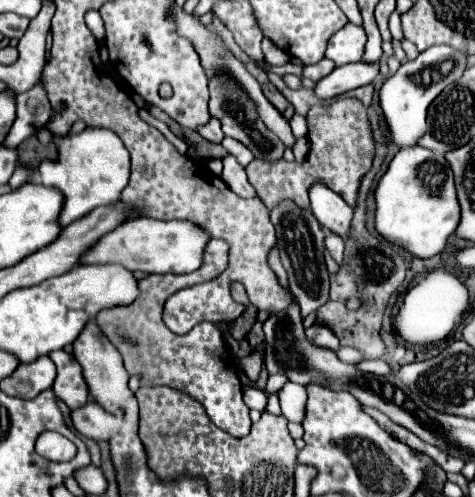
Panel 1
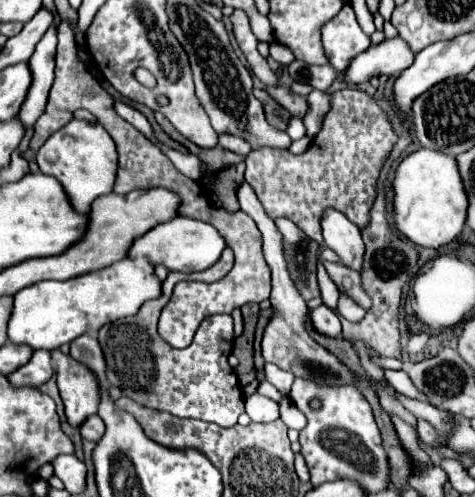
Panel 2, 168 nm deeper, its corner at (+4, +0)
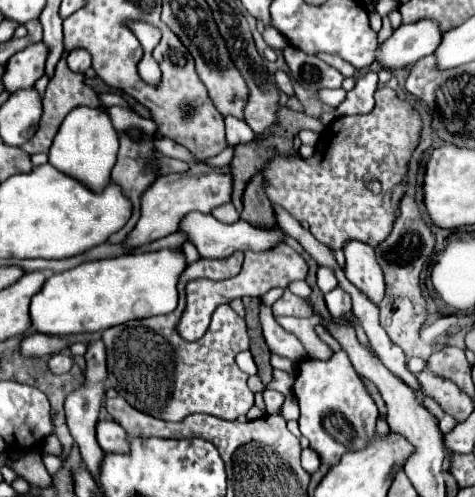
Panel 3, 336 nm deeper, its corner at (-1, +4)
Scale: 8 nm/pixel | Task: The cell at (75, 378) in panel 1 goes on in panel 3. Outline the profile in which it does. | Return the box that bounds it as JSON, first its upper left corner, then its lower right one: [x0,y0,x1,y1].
[64,340,106,478]

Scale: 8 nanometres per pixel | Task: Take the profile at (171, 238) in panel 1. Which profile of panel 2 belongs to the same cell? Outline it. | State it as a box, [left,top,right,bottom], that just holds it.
[129,216,227,272]

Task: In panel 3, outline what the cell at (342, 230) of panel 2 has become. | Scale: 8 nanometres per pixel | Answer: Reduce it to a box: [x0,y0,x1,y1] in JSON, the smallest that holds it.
[342,240,384,304]

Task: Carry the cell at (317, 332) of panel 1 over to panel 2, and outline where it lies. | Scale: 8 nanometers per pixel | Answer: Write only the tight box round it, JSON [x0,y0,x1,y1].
[311,304,341,336]

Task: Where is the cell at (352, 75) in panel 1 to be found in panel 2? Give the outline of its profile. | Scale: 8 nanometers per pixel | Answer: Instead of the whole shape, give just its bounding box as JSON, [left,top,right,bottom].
[345,38,413,82]

